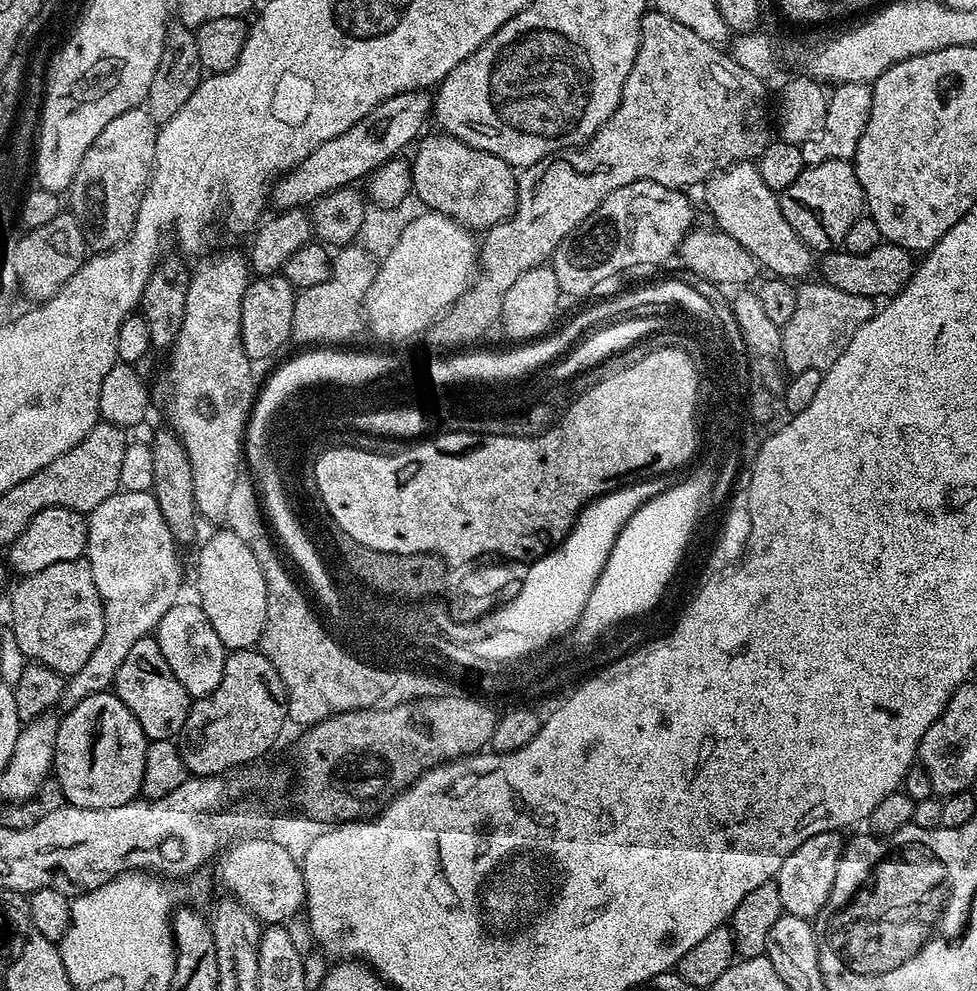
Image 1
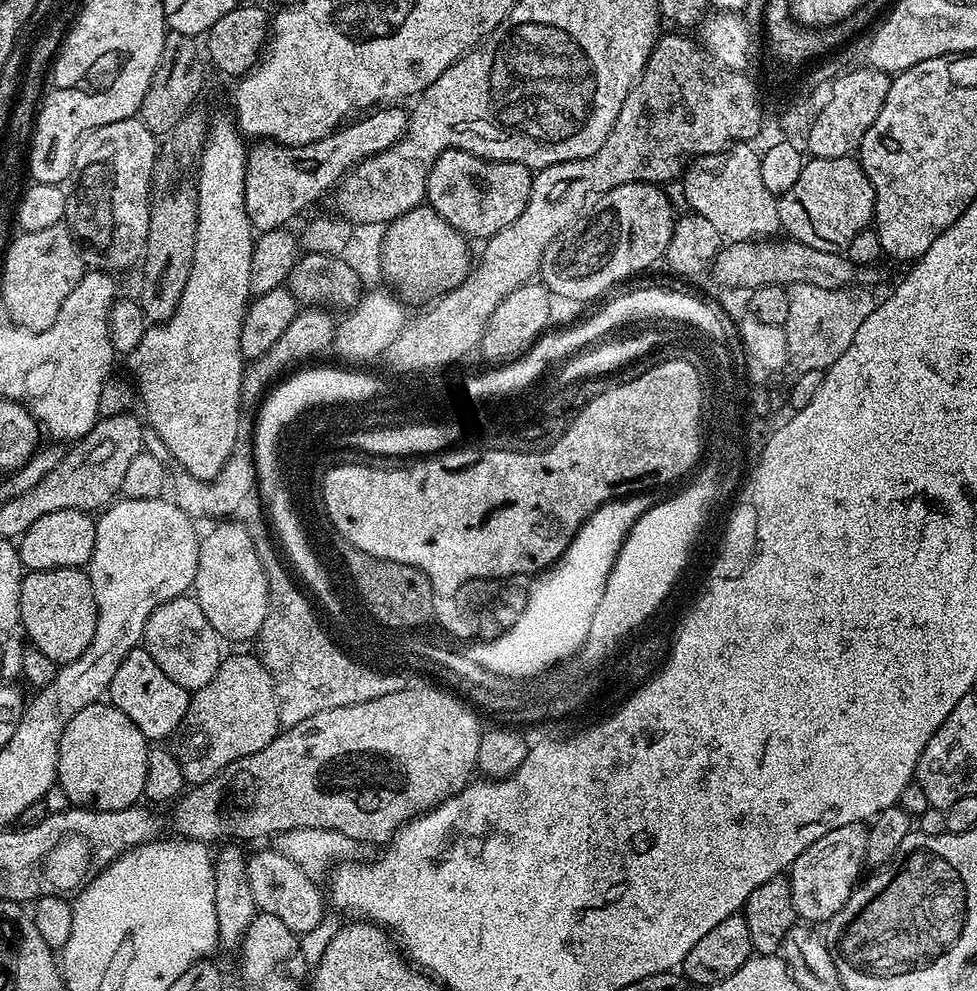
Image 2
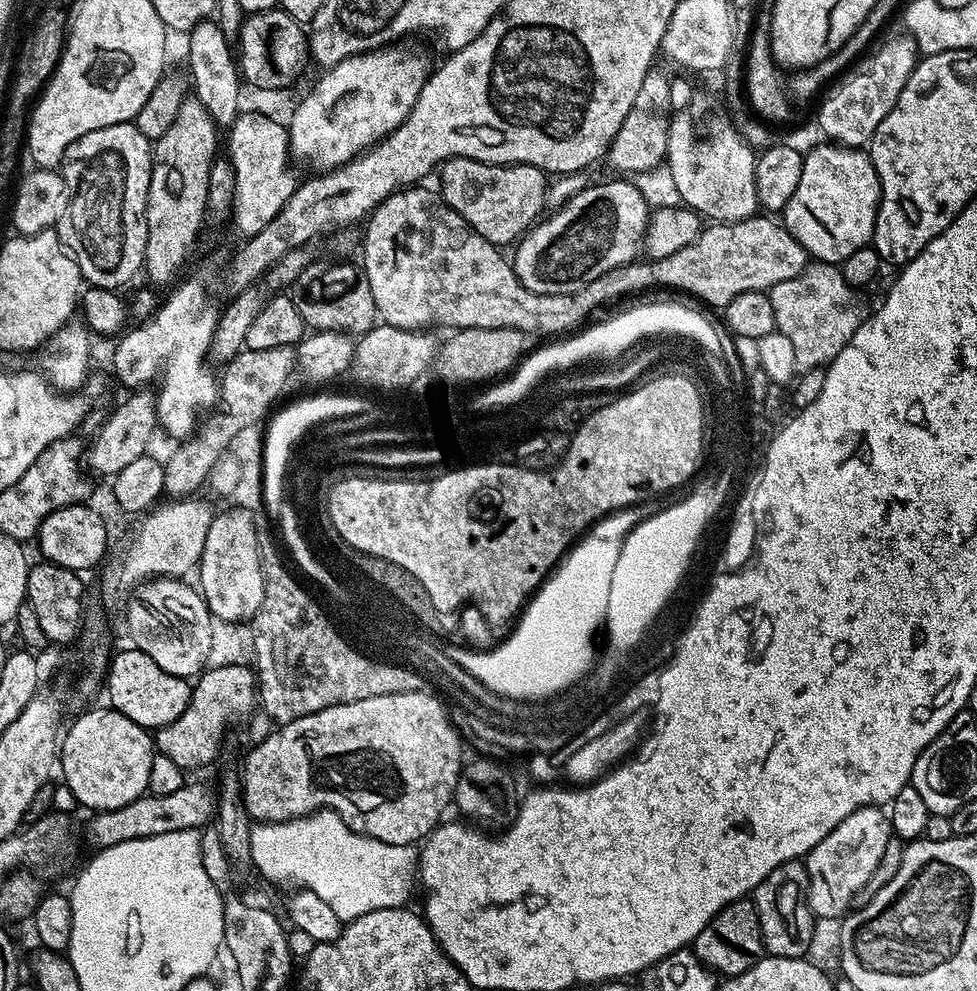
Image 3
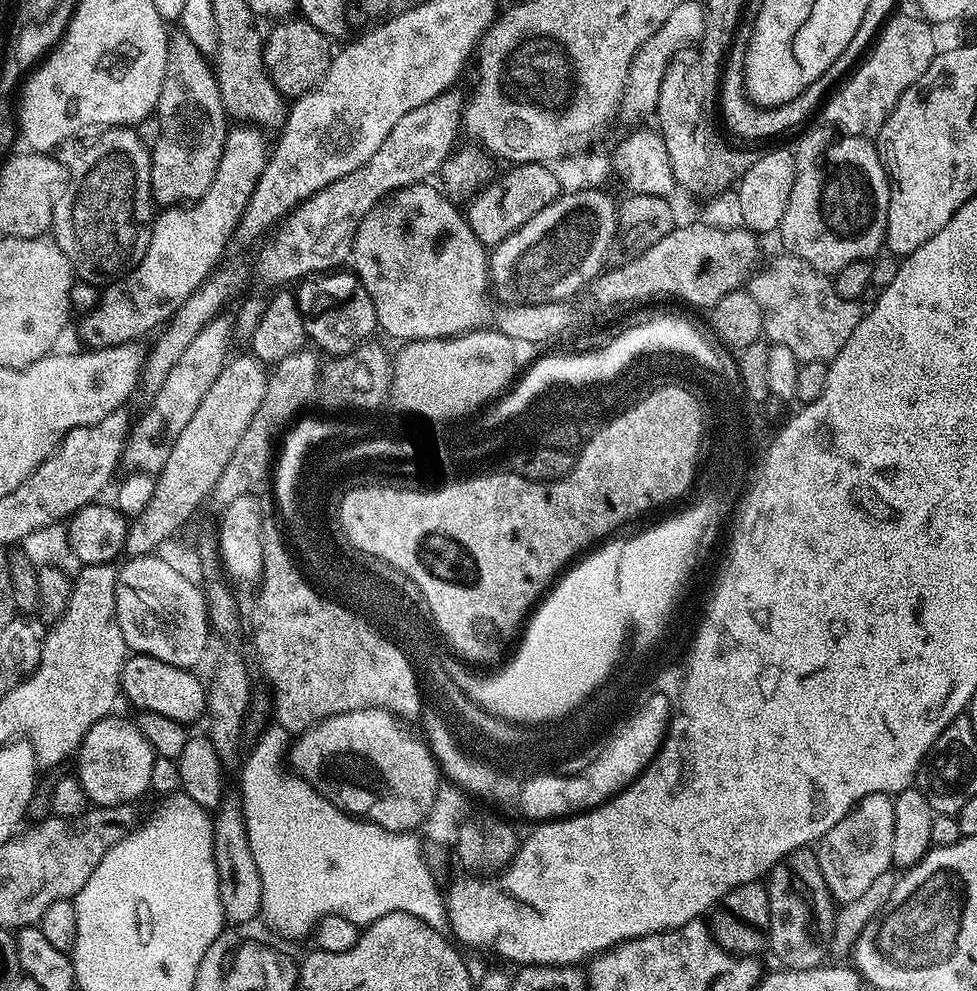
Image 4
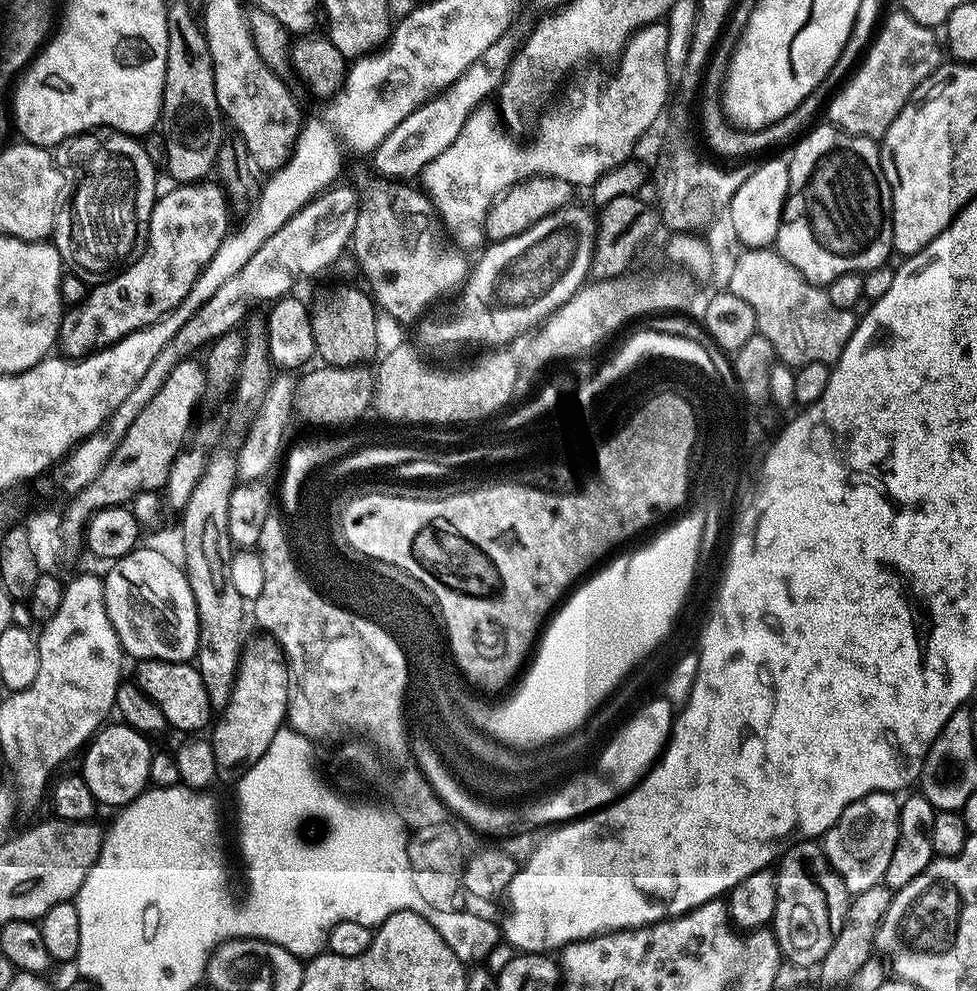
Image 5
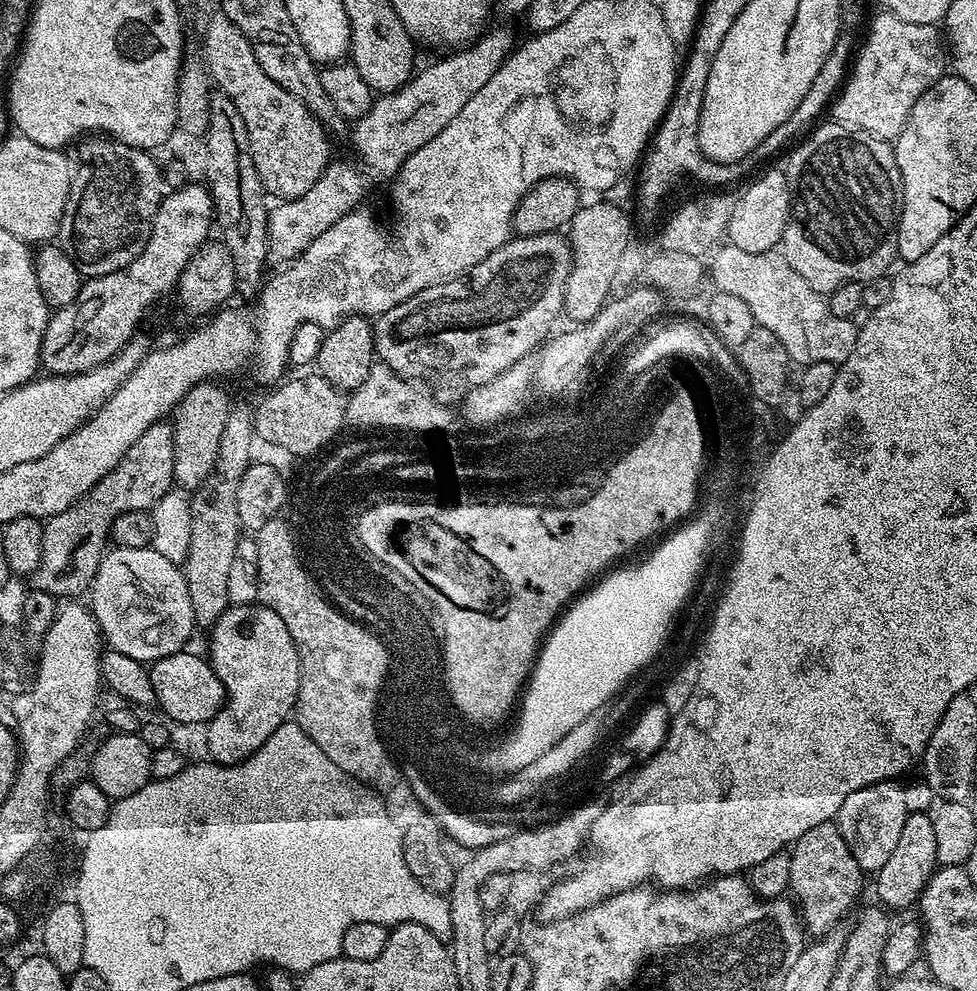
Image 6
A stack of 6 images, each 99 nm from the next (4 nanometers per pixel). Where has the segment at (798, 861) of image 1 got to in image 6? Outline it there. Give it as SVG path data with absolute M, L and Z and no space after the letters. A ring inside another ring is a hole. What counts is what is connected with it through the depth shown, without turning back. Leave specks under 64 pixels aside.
M883 780L870 786L862 786L862 790L854 790L842 802L839 812L834 817L834 823L840 829L842 838L854 854L854 862L865 874L875 874L882 866L886 866L890 854L898 843L902 834L902 825L906 823L910 811L908 796L899 788L899 783Z

